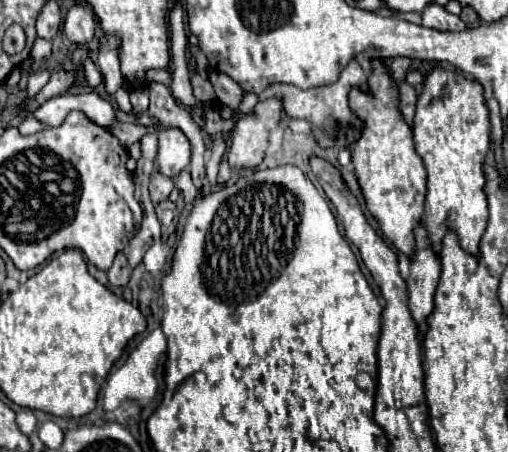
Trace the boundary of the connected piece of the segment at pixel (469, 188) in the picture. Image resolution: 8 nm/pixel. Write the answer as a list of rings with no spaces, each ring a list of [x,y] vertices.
[[[433,69],[417,101],[413,123],[415,149],[427,169],[425,229],[433,251],[441,253],[441,241],[447,231],[459,237],[461,249],[479,257],[479,241],[487,229],[489,209],[485,195],[485,157],[491,149],[489,113],[479,83],[467,81],[459,71]]]

